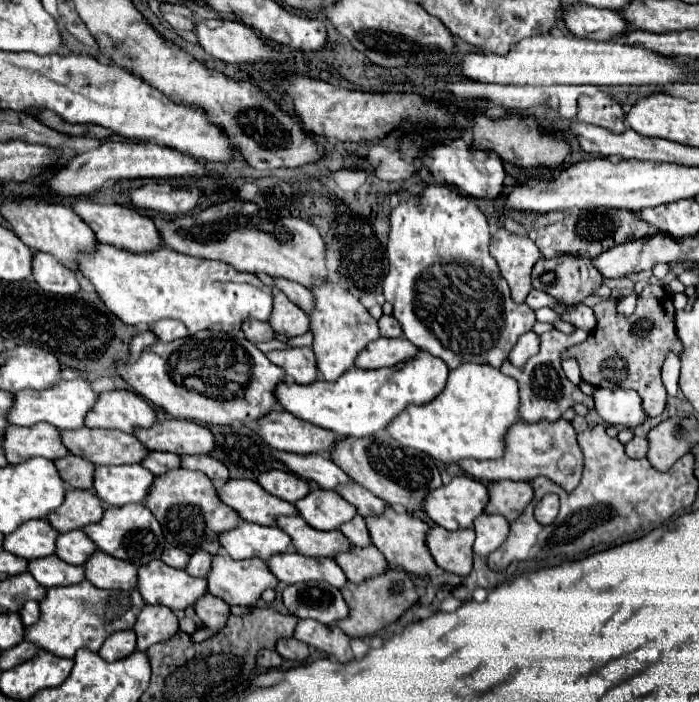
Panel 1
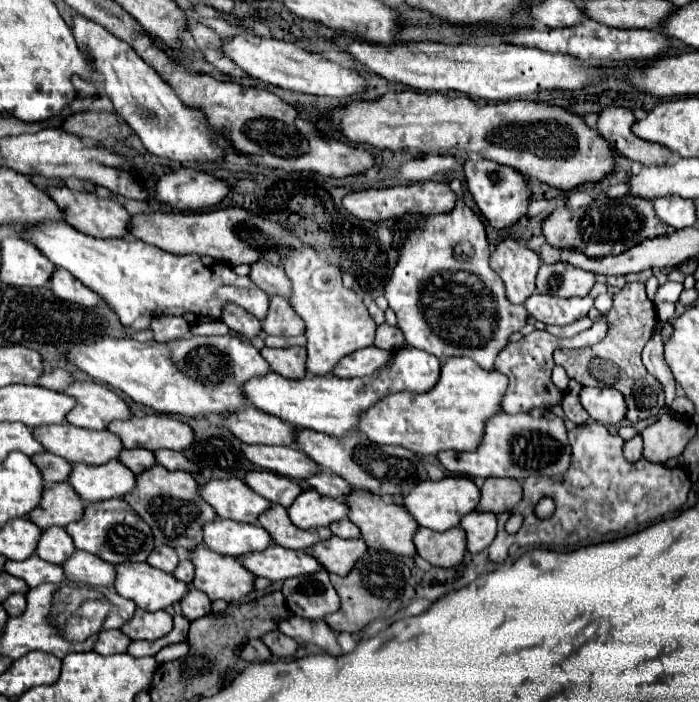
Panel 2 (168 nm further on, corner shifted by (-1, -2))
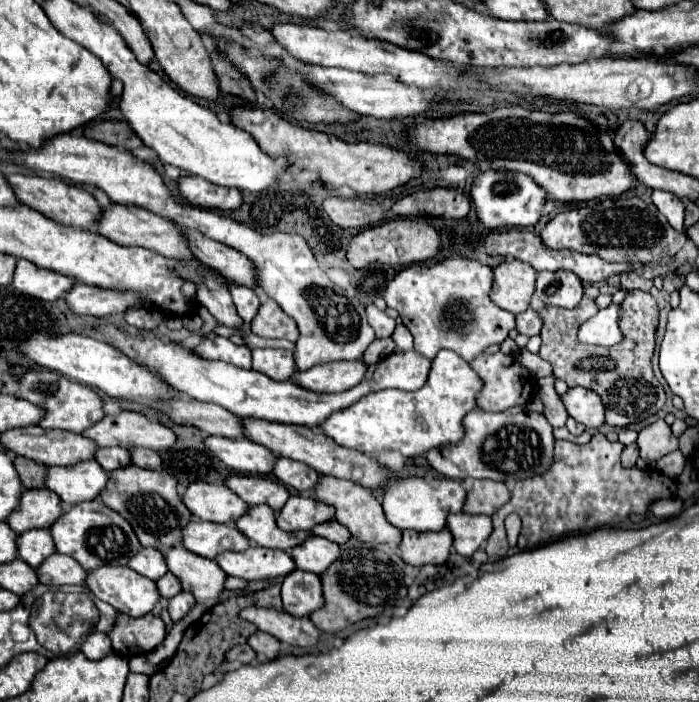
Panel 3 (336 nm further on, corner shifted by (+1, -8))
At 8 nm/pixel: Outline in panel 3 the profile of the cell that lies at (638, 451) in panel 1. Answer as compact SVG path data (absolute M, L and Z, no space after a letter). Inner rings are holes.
M638 444L626 446L622 452L622 466L632 468L632 466L636 466L636 460L638 460Z

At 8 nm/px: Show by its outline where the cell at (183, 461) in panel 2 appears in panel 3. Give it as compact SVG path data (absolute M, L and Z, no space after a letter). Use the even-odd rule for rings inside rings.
M132 448L130 458L132 458L132 464L146 468L146 470L160 470L162 468L162 460L160 460L158 452L148 450L148 448Z

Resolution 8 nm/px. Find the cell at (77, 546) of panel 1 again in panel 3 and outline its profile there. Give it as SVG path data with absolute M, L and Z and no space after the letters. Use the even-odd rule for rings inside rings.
M26 530L18 534L18 556L32 568L40 566L54 552L54 540L48 530Z

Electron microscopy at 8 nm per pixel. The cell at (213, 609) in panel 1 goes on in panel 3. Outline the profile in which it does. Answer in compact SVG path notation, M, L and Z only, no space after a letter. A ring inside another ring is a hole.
M178 592L174 598L168 600L168 614L174 622L178 622L180 618L186 616L186 612L196 604L194 596L190 596L188 592Z

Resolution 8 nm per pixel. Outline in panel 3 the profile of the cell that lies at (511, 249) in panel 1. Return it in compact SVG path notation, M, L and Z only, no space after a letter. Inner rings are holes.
M504 260L494 270L490 300L512 314L520 314L530 306L534 294L536 270L520 260Z

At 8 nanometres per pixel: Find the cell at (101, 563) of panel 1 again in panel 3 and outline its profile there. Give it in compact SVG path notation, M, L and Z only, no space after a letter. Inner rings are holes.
M52 554L42 566L36 568L38 582L46 586L62 586L62 584L82 584L86 578L86 570L74 562L70 556Z

